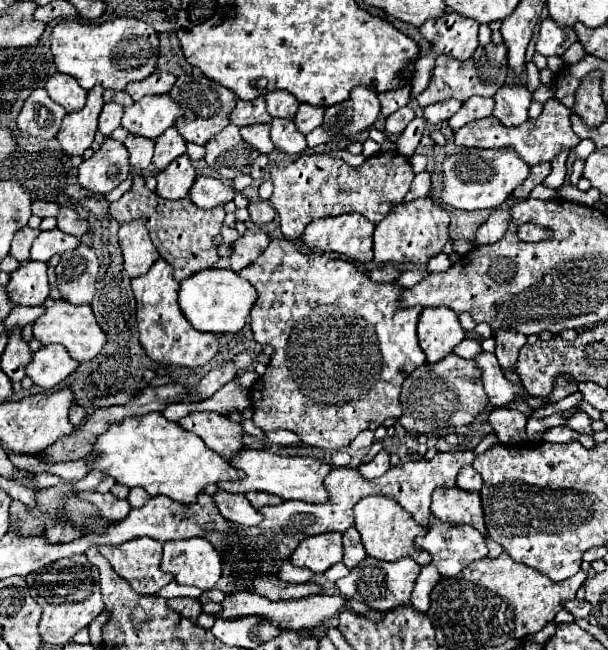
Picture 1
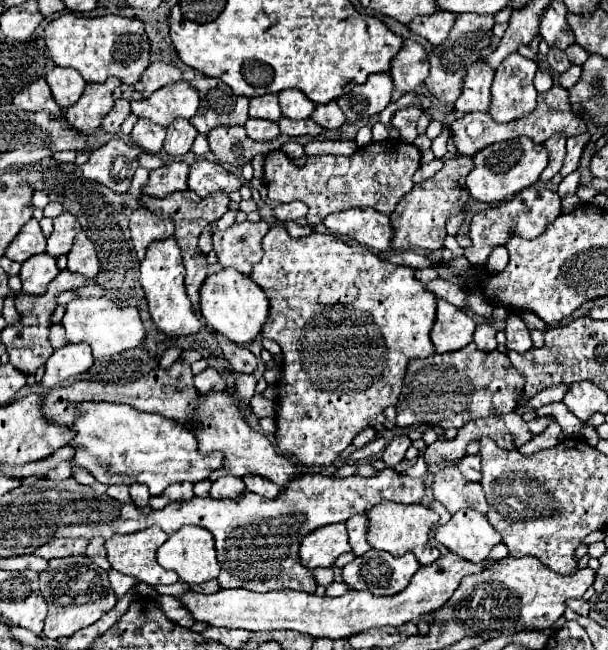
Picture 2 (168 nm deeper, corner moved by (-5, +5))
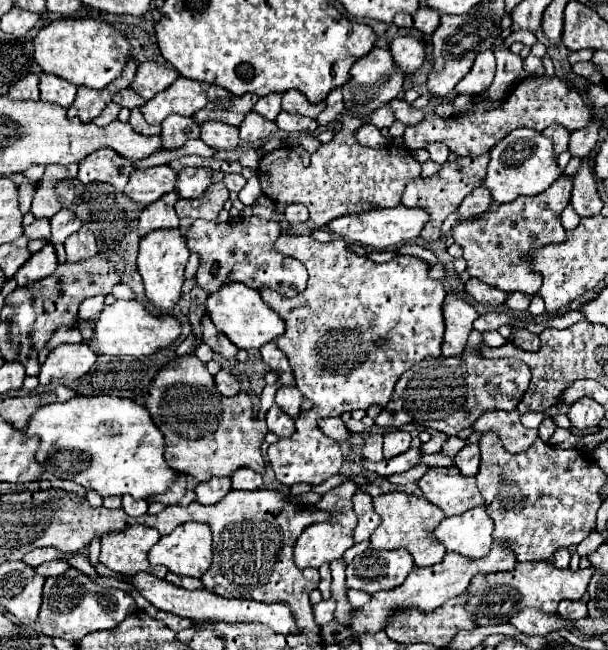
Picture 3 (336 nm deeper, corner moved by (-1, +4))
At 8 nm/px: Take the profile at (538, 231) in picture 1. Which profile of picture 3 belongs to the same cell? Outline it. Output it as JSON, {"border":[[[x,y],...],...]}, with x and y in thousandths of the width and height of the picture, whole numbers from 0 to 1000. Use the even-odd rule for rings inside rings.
{"border":[[[924,269],[887,300],[854,302],[837,314],[821,314],[804,326],[755,342],[742,357],[748,372],[762,382],[768,422],[831,449],[854,446],[880,452],[880,446],[887,446],[887,422],[873,422],[873,412],[854,403],[854,391],[867,391],[867,385],[877,385],[880,378],[926,372],[929,354],[919,342],[919,329],[939,308],[939,289],[942,280]]]}

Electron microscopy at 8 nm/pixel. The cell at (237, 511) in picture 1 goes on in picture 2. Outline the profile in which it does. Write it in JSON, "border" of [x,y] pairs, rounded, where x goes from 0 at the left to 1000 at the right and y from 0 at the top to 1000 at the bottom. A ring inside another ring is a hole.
{"border":[[[367,731],[357,740],[350,740],[344,762],[350,768],[373,768],[373,765],[393,765],[400,755],[403,755],[403,746],[393,734]]]}

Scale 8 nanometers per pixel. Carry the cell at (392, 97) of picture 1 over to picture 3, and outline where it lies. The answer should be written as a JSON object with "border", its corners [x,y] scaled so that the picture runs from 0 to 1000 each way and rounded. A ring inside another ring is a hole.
{"border":[[[679,55],[650,58],[640,68],[640,77],[643,77],[643,86],[646,86],[650,102],[666,117],[686,111],[689,102],[699,95],[699,71],[686,58],[679,58]]]}

